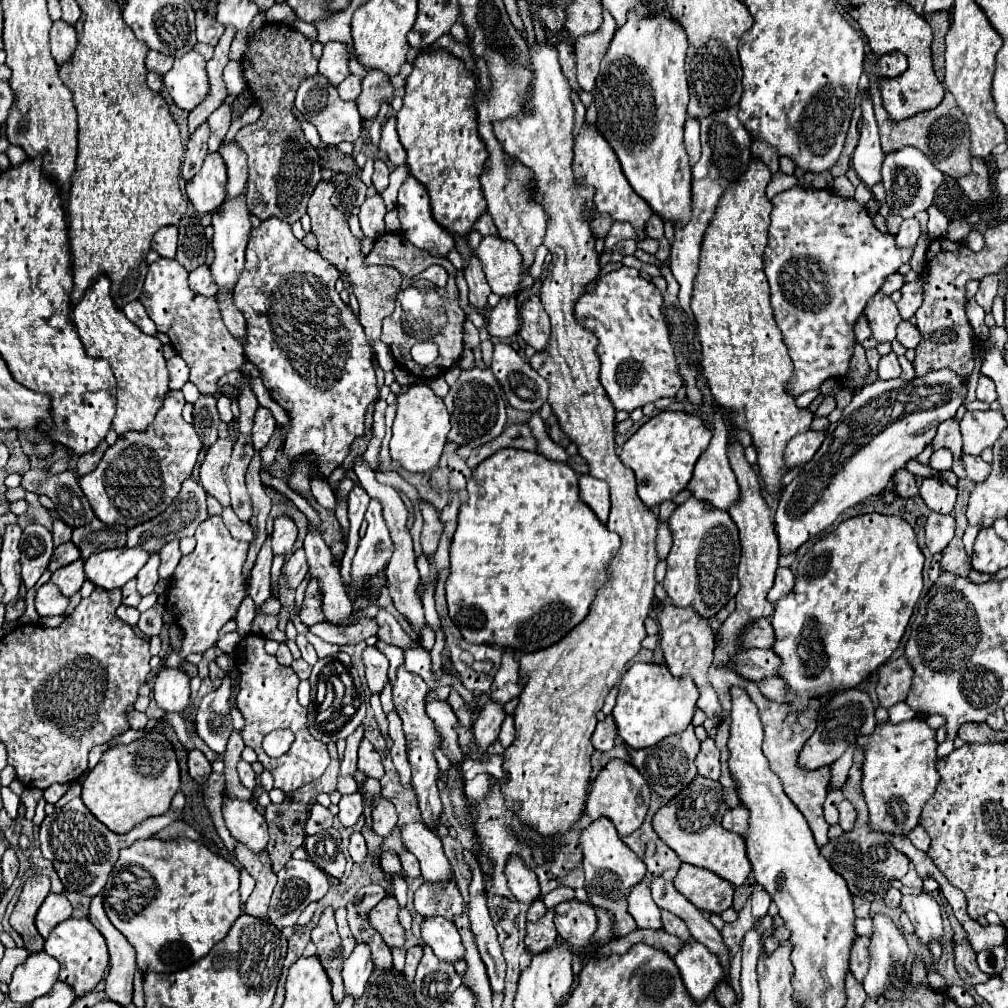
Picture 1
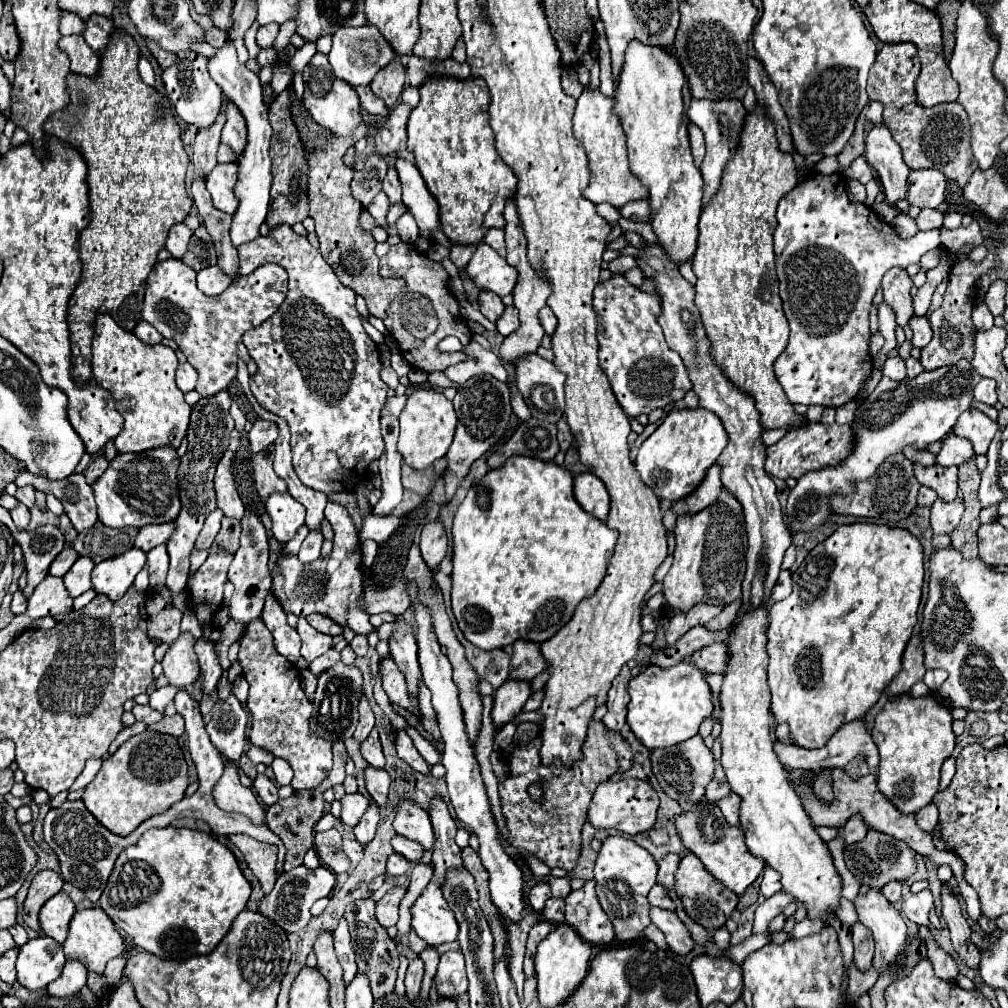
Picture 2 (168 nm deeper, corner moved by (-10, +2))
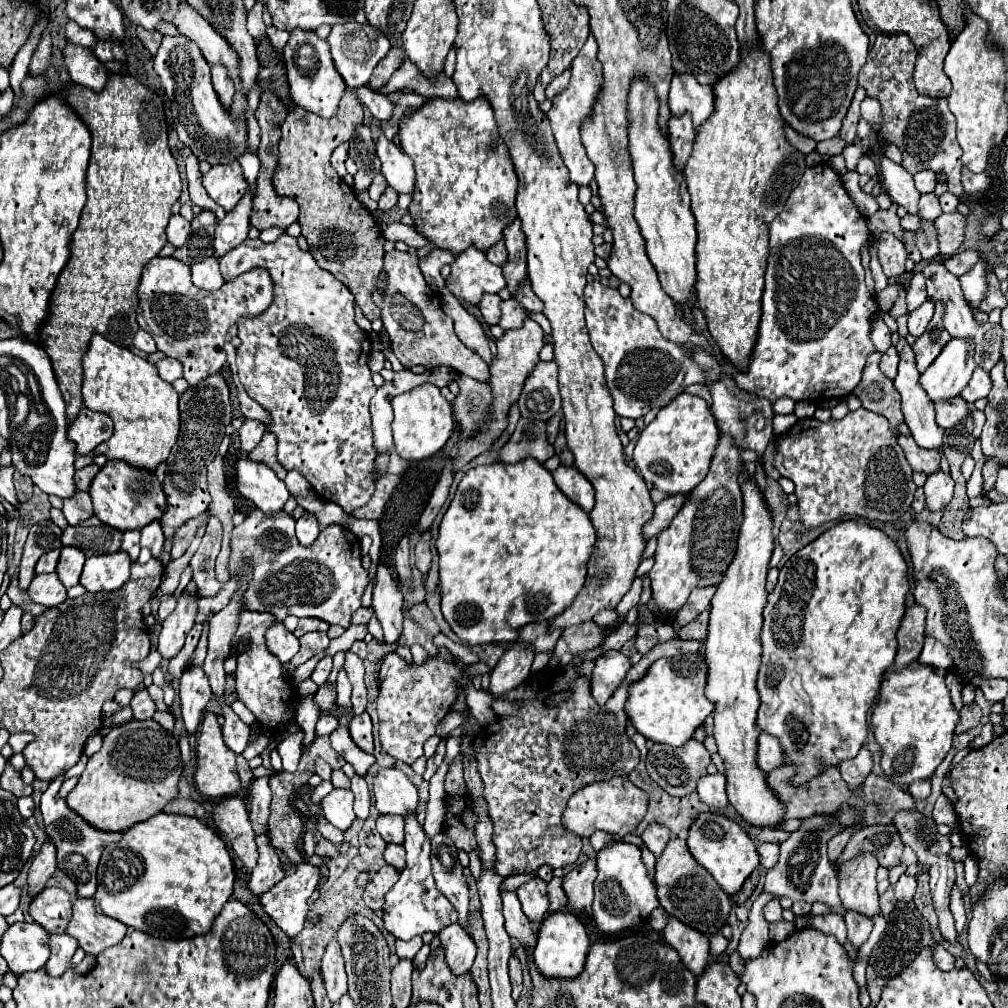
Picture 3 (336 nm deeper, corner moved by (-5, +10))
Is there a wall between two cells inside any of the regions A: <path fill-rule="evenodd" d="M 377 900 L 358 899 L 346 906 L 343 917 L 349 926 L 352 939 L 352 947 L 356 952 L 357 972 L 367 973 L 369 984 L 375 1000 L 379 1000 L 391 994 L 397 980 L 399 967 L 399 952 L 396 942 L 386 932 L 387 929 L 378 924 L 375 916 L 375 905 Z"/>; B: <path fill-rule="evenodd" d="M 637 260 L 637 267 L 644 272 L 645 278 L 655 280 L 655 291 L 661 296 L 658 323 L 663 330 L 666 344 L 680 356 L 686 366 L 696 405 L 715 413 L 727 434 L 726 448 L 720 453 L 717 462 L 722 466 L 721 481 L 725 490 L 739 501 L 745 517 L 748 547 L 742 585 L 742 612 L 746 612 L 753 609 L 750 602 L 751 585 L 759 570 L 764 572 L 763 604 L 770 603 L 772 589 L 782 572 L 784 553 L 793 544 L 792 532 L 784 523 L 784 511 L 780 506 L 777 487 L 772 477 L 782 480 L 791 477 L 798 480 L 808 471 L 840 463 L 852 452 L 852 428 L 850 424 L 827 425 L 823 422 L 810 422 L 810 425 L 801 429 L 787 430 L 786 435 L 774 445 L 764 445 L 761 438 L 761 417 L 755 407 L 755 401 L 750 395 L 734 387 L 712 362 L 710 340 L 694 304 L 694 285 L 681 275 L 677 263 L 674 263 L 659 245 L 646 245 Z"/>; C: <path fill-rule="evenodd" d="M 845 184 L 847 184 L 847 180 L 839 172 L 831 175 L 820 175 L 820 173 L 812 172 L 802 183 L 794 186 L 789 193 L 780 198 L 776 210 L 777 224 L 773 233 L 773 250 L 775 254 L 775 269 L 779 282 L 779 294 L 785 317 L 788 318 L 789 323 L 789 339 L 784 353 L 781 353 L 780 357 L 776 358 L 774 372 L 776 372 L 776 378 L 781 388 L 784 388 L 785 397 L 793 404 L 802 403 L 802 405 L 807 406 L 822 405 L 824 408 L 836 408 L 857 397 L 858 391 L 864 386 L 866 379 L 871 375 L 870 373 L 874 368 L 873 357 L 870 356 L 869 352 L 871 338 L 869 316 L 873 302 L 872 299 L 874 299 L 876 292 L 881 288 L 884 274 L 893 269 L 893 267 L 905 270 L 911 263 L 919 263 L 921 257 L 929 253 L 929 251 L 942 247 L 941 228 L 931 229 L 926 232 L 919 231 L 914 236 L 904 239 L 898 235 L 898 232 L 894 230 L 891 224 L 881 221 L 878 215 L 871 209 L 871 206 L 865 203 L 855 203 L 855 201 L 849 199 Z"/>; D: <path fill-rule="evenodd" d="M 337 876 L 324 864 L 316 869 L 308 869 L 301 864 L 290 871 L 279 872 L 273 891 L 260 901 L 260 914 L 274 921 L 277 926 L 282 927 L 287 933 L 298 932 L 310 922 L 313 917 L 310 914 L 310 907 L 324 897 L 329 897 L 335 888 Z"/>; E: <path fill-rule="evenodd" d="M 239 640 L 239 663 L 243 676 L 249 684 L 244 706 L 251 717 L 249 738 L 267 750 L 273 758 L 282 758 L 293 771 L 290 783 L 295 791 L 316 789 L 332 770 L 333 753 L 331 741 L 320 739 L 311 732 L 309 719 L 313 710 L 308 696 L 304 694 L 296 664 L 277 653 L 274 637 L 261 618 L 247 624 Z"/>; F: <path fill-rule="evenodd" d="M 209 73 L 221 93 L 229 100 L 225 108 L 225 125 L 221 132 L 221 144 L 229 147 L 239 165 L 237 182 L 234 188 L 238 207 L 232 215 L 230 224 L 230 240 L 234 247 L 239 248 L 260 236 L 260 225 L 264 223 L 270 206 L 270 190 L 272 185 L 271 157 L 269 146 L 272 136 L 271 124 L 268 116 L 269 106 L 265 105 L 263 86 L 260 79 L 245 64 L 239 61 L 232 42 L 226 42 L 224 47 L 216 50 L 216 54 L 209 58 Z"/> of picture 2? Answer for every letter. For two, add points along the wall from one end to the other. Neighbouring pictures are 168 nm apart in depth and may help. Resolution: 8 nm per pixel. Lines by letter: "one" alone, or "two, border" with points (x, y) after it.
A: one
B: two, border (766, 446), (764, 450), (764, 469), (771, 477)
C: one
D: one
E: one
F: two, border (229, 102), (243, 116), (247, 132), (246, 142), (239, 158)

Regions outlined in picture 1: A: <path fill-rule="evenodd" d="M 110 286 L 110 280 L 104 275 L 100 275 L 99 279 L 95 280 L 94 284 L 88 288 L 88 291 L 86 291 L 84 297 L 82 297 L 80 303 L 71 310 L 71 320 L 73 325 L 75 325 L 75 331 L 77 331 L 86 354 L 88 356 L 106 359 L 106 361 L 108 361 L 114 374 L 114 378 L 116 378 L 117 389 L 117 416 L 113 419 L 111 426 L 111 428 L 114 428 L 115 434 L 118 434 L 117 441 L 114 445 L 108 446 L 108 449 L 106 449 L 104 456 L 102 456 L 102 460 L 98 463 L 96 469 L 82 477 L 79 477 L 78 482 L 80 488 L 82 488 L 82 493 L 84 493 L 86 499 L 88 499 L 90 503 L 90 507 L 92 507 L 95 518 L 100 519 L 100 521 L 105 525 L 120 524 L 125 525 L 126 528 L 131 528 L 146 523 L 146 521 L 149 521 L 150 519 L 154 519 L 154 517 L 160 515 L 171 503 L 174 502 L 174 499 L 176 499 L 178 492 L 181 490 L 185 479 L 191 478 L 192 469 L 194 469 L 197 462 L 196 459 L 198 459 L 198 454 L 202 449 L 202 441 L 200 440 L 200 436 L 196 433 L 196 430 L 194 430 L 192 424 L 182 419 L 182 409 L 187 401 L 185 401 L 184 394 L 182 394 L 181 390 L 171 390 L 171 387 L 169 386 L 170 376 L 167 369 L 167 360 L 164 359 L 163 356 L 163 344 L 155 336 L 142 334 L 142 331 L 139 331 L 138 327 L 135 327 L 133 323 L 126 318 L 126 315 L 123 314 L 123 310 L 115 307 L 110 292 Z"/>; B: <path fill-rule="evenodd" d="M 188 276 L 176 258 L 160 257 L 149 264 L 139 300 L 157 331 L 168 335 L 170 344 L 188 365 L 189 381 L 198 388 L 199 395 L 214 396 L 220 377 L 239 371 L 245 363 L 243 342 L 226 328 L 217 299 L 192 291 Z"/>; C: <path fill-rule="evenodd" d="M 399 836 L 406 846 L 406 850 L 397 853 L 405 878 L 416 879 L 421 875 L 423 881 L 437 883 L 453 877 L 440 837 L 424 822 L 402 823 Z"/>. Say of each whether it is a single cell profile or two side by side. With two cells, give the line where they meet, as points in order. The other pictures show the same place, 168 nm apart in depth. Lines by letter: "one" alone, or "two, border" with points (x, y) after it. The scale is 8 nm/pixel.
A: two, border (171, 390), (163, 398), (153, 421), (143, 431), (129, 431), (118, 438)
B: one
C: two, border (406, 850), (409, 850), (418, 861), (421, 874)

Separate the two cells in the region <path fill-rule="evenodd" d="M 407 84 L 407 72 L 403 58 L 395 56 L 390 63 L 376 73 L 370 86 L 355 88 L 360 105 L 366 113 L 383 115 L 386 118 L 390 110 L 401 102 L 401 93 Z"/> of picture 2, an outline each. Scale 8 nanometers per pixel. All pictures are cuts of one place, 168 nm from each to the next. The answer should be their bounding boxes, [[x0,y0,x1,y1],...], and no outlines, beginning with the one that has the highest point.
[[370,56,407,110],[355,86,390,118]]

